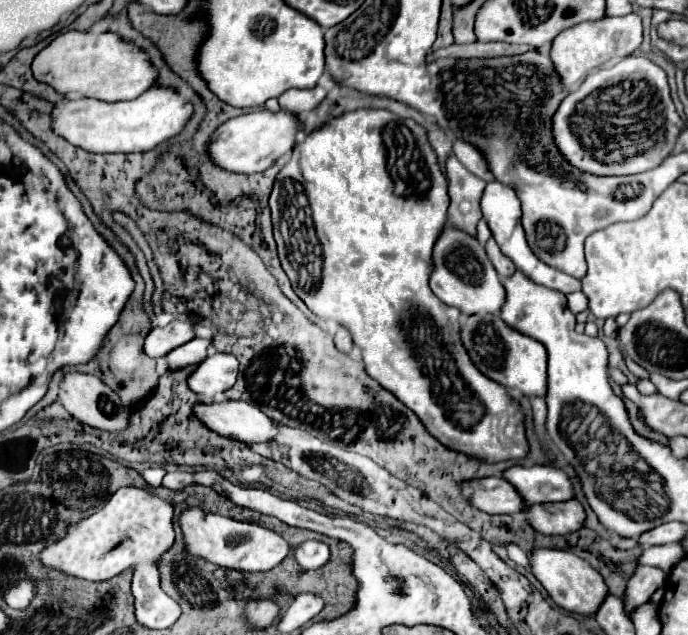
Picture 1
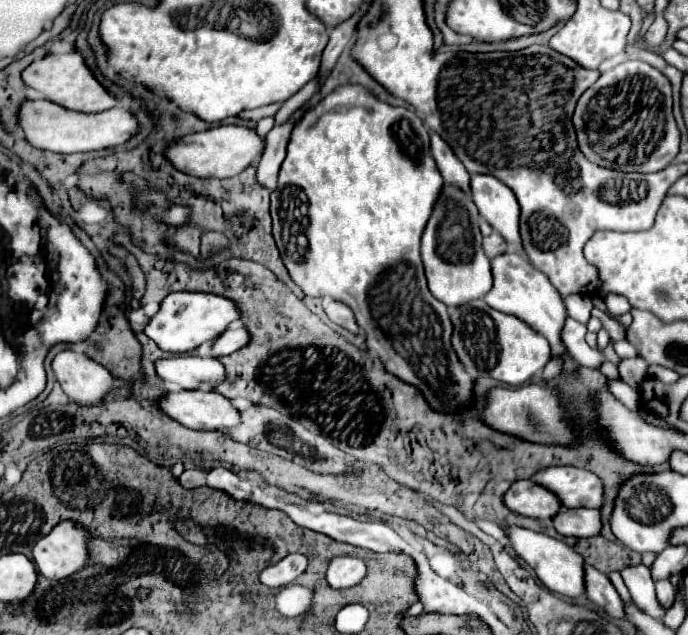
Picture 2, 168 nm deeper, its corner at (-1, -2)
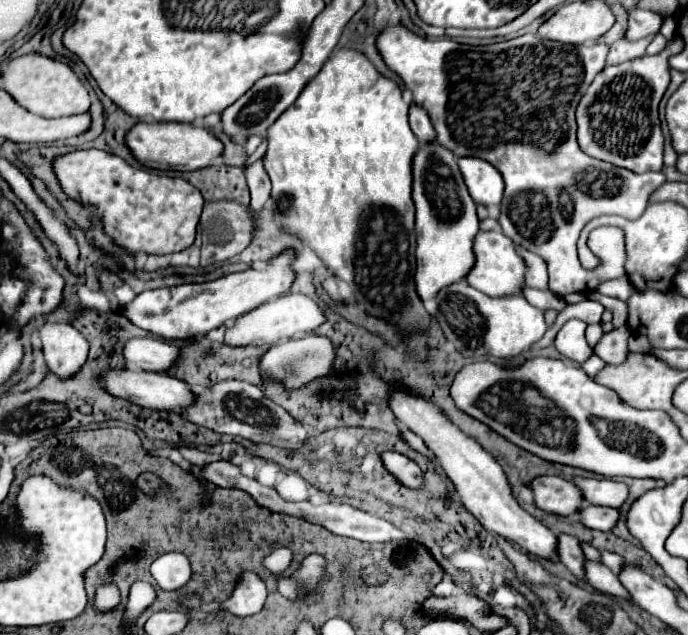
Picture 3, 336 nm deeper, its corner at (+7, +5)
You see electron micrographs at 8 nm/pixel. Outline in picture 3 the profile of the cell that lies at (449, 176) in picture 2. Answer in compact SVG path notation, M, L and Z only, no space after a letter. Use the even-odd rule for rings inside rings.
M411 105L409 109L409 125L419 139L419 143L433 143L435 141L435 129L427 117L425 109L419 109L417 105Z

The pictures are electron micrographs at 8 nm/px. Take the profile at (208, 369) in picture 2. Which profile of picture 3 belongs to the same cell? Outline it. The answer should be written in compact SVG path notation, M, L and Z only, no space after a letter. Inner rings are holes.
M139 337L127 341L123 355L127 361L125 369L167 373L171 367L179 363L181 351L171 341L159 337Z

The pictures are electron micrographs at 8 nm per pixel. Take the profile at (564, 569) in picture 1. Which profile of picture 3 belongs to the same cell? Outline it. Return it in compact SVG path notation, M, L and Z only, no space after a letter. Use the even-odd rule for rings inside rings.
M395 389L395 393L391 393L391 409L395 417L407 429L419 435L425 441L425 445L435 453L443 471L455 485L459 501L467 507L467 511L471 511L477 517L477 521L487 531L517 543L529 555L537 555L549 561L557 555L557 535L551 533L545 525L541 525L535 517L531 517L519 507L517 499L511 495L511 489L501 465L487 451L483 451L483 447L475 439L461 433L451 421L447 421L447 417L439 413L437 405L423 401L423 397L405 393L403 389Z

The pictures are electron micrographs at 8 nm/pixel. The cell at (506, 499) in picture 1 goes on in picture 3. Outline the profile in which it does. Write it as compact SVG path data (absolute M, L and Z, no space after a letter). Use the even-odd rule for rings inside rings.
M535 477L529 483L537 509L555 515L575 515L583 503L581 493L563 477Z

